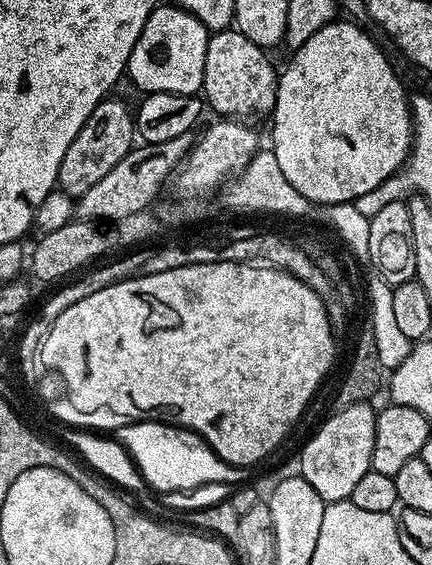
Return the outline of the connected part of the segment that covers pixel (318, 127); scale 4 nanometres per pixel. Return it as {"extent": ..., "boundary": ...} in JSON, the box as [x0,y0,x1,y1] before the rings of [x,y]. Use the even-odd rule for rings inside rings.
{"extent":[271,18,413,206],"boundary":[[[338,18],[331,21],[327,26],[315,30],[303,46],[299,46],[292,53],[293,56],[277,78],[277,101],[271,113],[273,120],[273,144],[271,151],[275,154],[275,162],[279,162],[279,170],[283,170],[283,178],[299,190],[303,198],[307,198],[314,205],[328,206],[331,204],[348,204],[355,202],[363,194],[375,190],[387,178],[397,171],[400,171],[405,161],[409,158],[409,153],[413,146],[413,115],[411,113],[411,96],[405,93],[405,88],[401,85],[401,80],[397,77],[397,72],[393,69],[391,61],[385,57],[385,52],[365,33],[366,29],[361,24],[349,18]]]}

